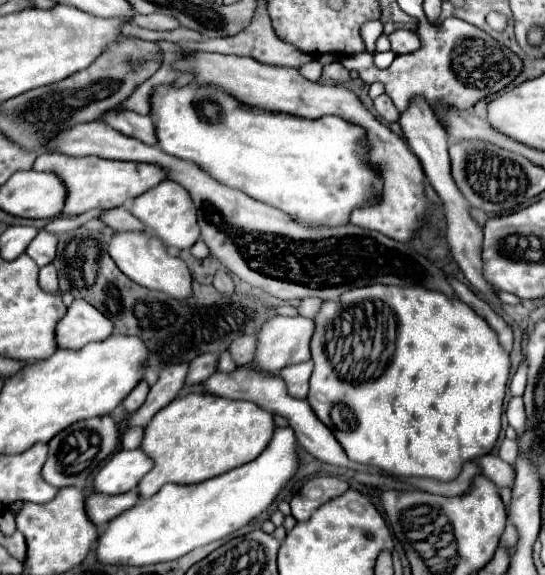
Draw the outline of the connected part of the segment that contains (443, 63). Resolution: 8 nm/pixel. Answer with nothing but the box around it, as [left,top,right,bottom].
[341,18,523,112]

